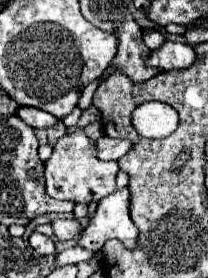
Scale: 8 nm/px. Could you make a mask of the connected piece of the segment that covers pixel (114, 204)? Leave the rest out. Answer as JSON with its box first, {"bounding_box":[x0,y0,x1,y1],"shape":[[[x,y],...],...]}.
{"bounding_box":[80,188,138,250],"shape":[[[122,188],[98,202],[98,210],[90,220],[90,226],[82,232],[80,246],[88,250],[102,250],[104,242],[118,238],[124,246],[134,248],[138,238],[138,228],[130,218],[130,190]]]}

